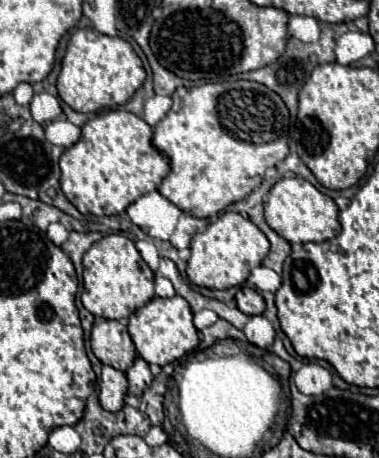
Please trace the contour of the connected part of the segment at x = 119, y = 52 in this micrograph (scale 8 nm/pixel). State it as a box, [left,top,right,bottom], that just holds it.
[58,29,146,113]

